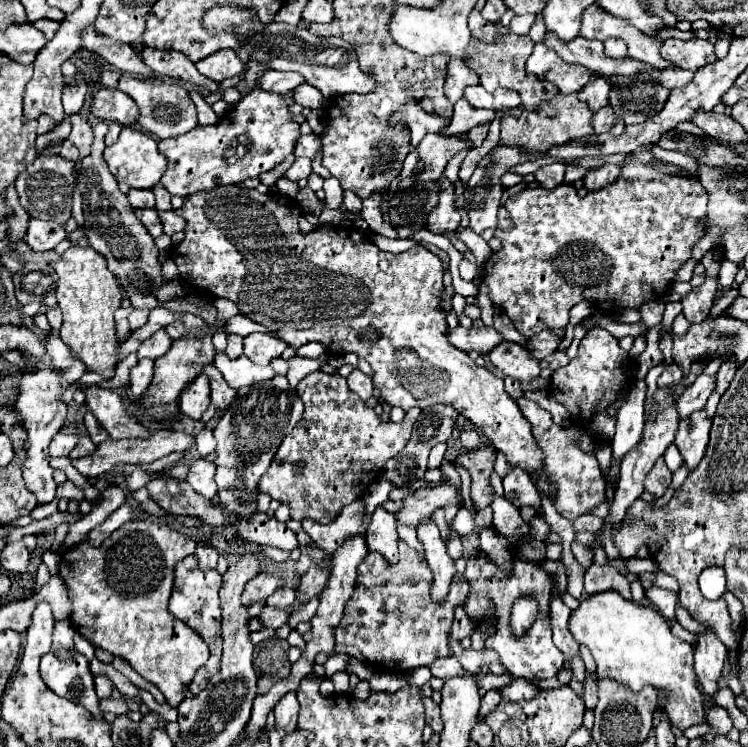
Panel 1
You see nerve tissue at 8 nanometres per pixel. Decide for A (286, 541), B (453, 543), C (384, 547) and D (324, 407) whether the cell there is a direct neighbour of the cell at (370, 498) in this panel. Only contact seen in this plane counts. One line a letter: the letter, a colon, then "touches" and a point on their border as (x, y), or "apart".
A: apart
B: apart
C: touches (370, 518)
D: touches (369, 486)

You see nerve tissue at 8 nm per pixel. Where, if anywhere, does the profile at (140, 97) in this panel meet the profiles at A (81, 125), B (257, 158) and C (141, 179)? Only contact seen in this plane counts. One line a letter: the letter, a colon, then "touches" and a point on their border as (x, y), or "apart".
A: apart
B: touches (180, 135)
C: touches (153, 135)

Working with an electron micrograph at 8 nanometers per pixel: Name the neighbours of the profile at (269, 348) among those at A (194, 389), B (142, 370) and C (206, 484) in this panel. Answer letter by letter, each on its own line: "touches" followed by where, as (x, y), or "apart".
A: apart
B: apart
C: apart

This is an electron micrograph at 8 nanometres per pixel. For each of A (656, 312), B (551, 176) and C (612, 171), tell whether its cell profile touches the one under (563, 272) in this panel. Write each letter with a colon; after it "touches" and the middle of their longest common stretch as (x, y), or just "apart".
A: touches (650, 301)
B: touches (550, 189)
C: touches (610, 185)

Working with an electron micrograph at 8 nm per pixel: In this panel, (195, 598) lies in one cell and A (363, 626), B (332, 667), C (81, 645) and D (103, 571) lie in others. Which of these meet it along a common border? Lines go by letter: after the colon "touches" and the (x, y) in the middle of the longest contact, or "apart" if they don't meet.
A: apart
B: apart
C: apart
D: touches (186, 623)

